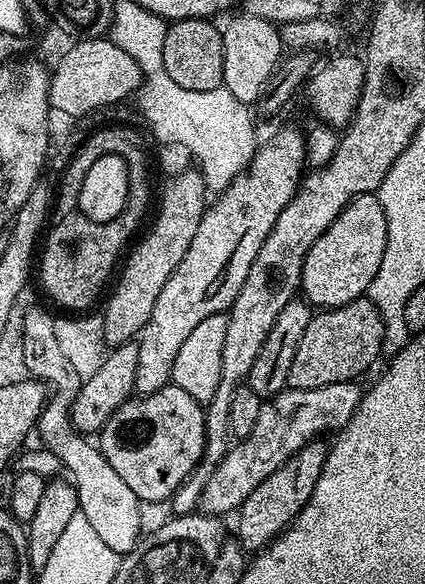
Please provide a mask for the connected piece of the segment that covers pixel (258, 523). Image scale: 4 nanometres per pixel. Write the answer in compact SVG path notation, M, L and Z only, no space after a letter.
M323 439L310 441L308 445L301 447L301 451L297 451L297 455L281 463L277 471L273 471L267 479L253 487L253 495L249 495L249 499L245 499L245 503L237 510L237 540L244 550L258 551L267 548L294 521L313 493L313 487L323 470L328 448L328 442L323 442Z

